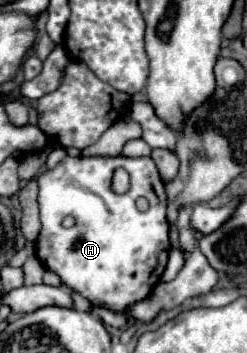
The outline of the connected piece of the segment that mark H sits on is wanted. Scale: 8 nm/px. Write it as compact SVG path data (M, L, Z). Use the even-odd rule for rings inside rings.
M66 156L54 170L42 172L36 180L40 186L38 204L42 220L42 230L36 240L36 256L40 258L40 262L48 270L56 272L68 288L82 294L96 306L108 306L112 312L126 312L136 302L146 300L164 274L168 262L168 248L164 246L170 246L170 224L166 220L166 192L164 182L156 172L156 164L150 158ZM116 168L124 168L130 174L130 190L122 196L110 190L112 172ZM140 196L144 196L150 202L148 212L138 212L136 200ZM68 214L76 218L74 228L62 226L62 220Z

